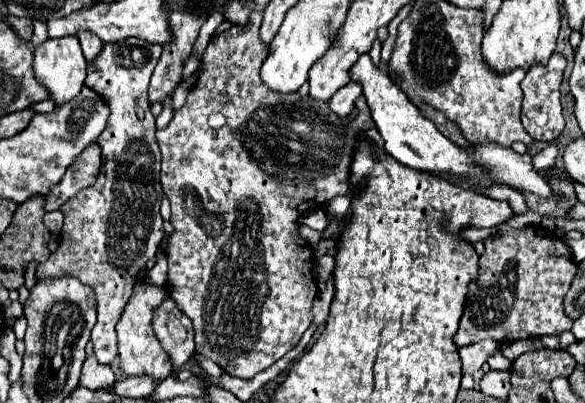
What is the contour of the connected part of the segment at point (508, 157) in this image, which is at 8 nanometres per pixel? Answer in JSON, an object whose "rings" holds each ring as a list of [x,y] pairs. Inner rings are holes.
{"rings":[[[363,53],[357,63],[349,71],[351,81],[359,83],[363,87],[363,95],[367,99],[367,105],[371,109],[371,117],[385,141],[385,151],[395,157],[399,163],[419,169],[419,171],[437,171],[437,173],[453,173],[459,177],[469,177],[473,181],[489,181],[489,183],[501,183],[519,191],[535,193],[543,199],[555,199],[555,191],[551,189],[549,181],[535,171],[533,157],[529,153],[515,153],[511,147],[493,145],[493,143],[481,143],[481,145],[469,145],[469,149],[453,143],[445,135],[437,131],[437,127],[425,119],[419,109],[409,101],[409,97],[383,73],[379,71],[369,53]]]}

